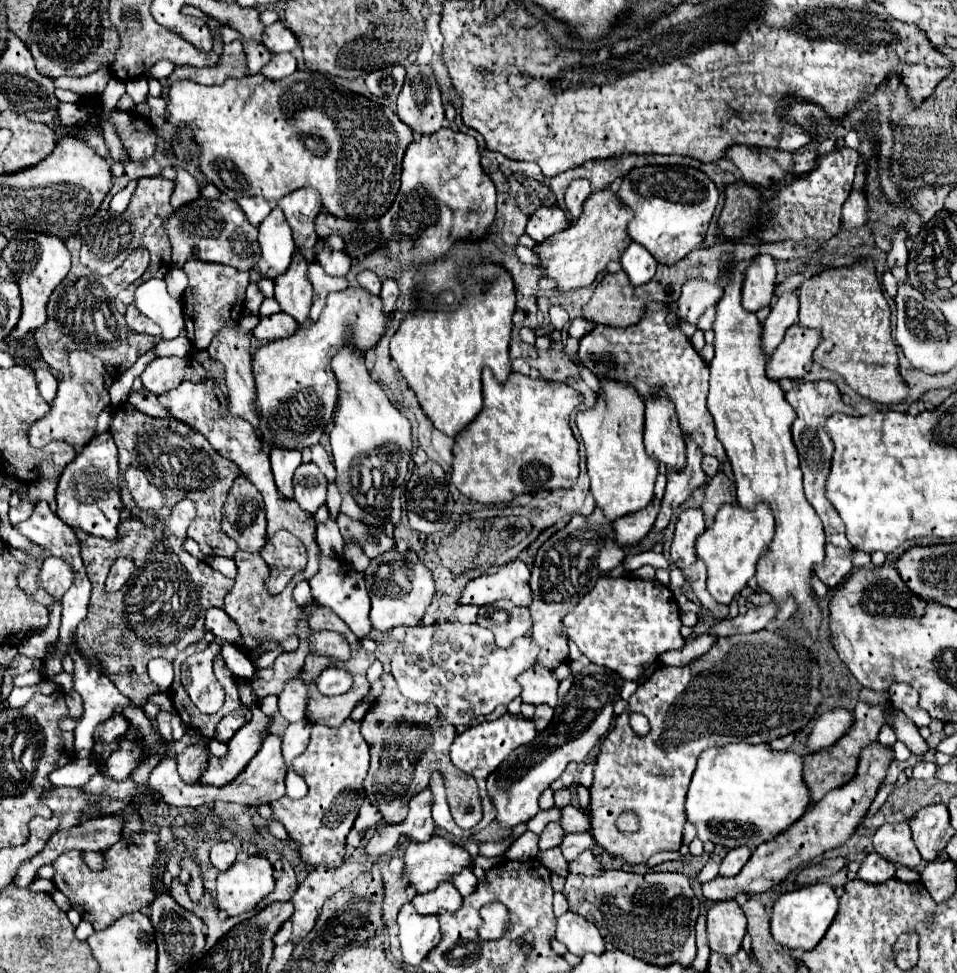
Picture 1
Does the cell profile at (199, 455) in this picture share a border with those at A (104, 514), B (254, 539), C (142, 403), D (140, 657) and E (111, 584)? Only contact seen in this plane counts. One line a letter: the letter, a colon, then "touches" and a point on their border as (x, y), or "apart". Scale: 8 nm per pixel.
A: touches (115, 443)
B: touches (222, 515)
C: touches (145, 413)
D: touches (195, 511)
E: apart

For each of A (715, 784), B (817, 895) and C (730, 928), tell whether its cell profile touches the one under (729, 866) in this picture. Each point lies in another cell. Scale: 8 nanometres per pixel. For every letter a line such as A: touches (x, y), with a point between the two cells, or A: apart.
A: touches (741, 845)
B: apart
C: apart

